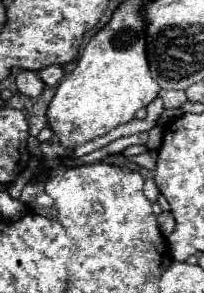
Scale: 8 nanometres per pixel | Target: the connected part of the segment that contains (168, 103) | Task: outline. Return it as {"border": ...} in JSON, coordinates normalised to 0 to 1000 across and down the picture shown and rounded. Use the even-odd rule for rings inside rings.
{"border":[[[819,307],[819,314],[789,314],[789,334],[799,334],[809,369],[887,369],[917,348],[917,328],[907,328],[897,307]]]}

